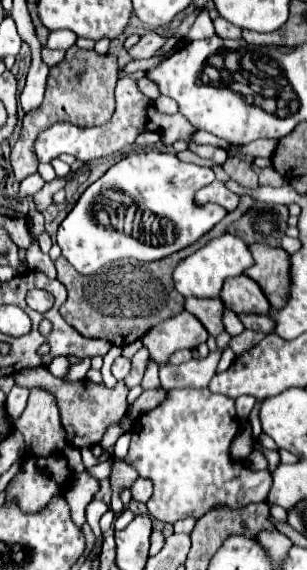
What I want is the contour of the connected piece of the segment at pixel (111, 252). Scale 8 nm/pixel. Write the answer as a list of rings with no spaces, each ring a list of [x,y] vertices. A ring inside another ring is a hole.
[[[156,150],[128,154],[102,178],[90,184],[72,212],[62,220],[58,228],[58,246],[62,248],[62,256],[80,274],[94,274],[104,264],[122,258],[152,262],[170,256],[210,232],[228,214],[216,204],[194,204],[196,190],[208,186],[214,180],[212,168],[182,162],[176,158],[176,154]],[[130,208],[134,210],[134,218],[124,226],[114,224],[116,218],[112,220],[112,216],[116,212],[112,210]],[[102,210],[106,212],[106,220],[100,220]]]

